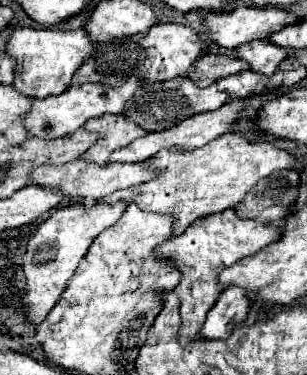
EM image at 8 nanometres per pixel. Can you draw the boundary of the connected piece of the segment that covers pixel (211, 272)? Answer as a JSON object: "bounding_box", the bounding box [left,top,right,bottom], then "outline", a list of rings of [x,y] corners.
{"bounding_box":[155,210,281,346],"outline":[[[225,210],[221,214],[205,216],[191,224],[189,230],[185,230],[181,236],[175,236],[155,248],[159,258],[171,260],[179,272],[181,280],[177,288],[173,290],[179,298],[179,314],[181,314],[181,328],[179,328],[179,340],[181,346],[189,344],[199,336],[199,330],[203,328],[207,312],[217,302],[221,290],[217,284],[217,274],[235,262],[253,256],[261,248],[277,242],[281,236],[281,228],[259,224],[255,220],[241,220],[233,210]]]}

